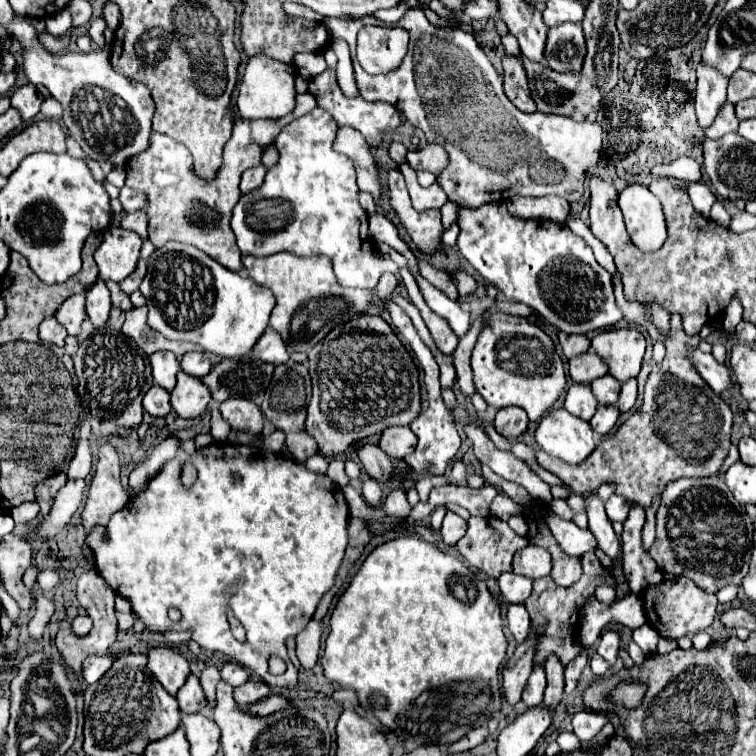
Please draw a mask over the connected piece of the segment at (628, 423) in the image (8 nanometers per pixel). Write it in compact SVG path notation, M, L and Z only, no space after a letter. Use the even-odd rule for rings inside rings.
M619 274L613 278L613 284L617 306L621 306L625 322L647 330L649 336L655 336L655 340L663 342L667 346L667 358L663 360L661 370L649 376L641 410L625 420L611 438L603 438L595 452L585 458L585 462L571 466L545 454L541 448L535 448L533 452L537 464L569 484L575 494L595 490L605 482L615 482L619 496L625 496L629 502L641 502L645 508L649 508L653 496L659 494L665 484L685 476L693 478L717 474L731 446L733 412L729 404L719 398L705 384L705 380L701 380L693 364L689 364L687 354L699 346L701 338L697 334L687 336L683 332L681 316L671 316L669 340L665 340L665 336L661 336L661 332L649 324L649 316L645 316L643 304L625 300Z

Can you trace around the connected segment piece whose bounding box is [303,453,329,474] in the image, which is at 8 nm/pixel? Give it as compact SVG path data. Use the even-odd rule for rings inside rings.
M318 453L318 460L306 460L303 465L313 472L325 474L328 468L329 462L326 458ZM309 466L309 467L308 467ZM311 466L311 467L310 467ZM311 468L311 469L310 469Z

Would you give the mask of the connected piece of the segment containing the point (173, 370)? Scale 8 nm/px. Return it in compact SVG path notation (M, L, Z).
M155 352L153 356L149 356L149 362L153 368L155 384L159 384L167 392L171 392L175 388L175 376L179 372L179 362L177 362L175 354L173 352Z

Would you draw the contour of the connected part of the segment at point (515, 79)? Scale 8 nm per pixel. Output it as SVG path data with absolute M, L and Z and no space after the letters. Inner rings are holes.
M505 56L503 58L503 86L505 86L505 94L509 96L509 100L521 110L521 112L535 112L537 106L529 94L529 84L527 84L527 76L523 70L523 64L519 58L513 56Z

